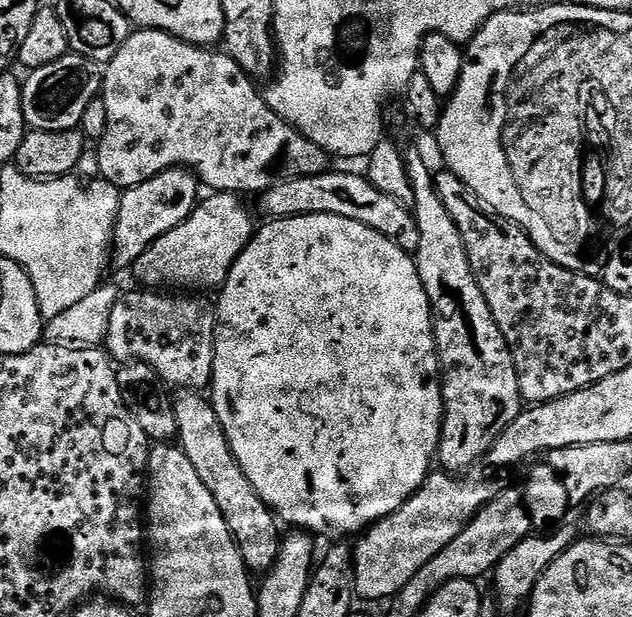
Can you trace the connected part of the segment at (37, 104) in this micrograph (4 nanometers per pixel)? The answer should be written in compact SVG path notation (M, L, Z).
M67 52L57 63L30 70L22 82L23 110L31 129L41 131L69 131L79 129L89 103L100 96L103 87L103 69L100 62L90 61L76 53Z

